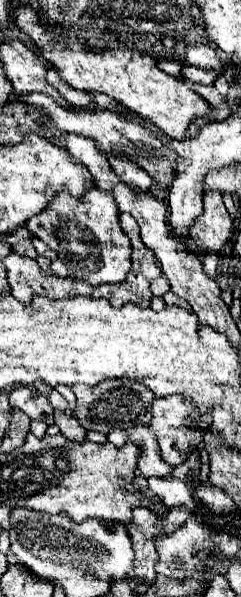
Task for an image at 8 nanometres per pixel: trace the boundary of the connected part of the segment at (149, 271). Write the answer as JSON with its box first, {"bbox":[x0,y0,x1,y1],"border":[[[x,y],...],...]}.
{"bbox":[111,212,161,308],"border":[[[127,212],[119,214],[119,224],[123,228],[123,232],[127,234],[127,238],[131,240],[131,248],[133,248],[133,266],[131,272],[127,276],[127,280],[123,284],[115,284],[111,286],[111,304],[115,308],[121,308],[123,304],[139,304],[141,308],[147,308],[151,302],[151,290],[149,284],[151,280],[161,276],[161,268],[157,266],[155,256],[151,256],[151,250],[141,242],[139,236],[139,226],[135,222],[135,218]]]}

